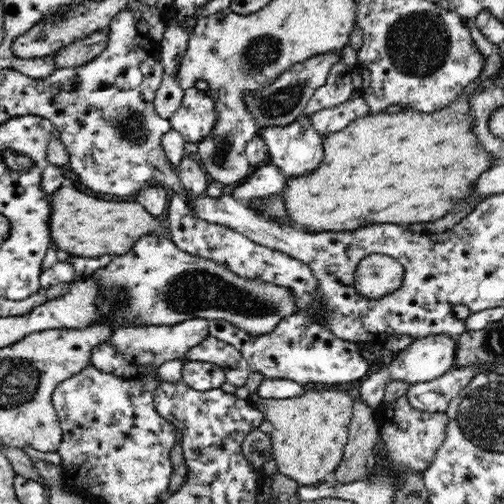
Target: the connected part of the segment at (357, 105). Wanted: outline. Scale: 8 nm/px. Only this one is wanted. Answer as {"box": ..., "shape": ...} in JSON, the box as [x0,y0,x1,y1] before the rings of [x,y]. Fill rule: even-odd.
{"box":[310,91,370,136],"shape":[[[355,91],[350,96],[350,100],[332,106],[332,108],[322,108],[310,116],[311,126],[320,135],[326,136],[332,132],[343,130],[357,118],[369,115],[370,107],[362,98],[360,91]]]}

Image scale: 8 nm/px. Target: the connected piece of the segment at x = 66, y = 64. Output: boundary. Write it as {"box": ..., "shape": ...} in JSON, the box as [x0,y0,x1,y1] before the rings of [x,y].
{"box":[55,26,108,68],"shape":[[[108,26],[88,34],[86,38],[74,40],[74,42],[55,53],[55,68],[76,68],[90,62],[103,50],[106,50],[108,40]]]}

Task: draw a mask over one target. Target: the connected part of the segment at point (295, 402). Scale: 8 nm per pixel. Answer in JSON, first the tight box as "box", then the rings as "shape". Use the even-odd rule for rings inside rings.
{"box":[247,390,353,486],"shape":[[[308,390],[300,397],[286,399],[264,399],[250,393],[247,400],[274,426],[271,440],[277,472],[292,478],[299,486],[310,486],[324,482],[326,474],[338,469],[343,460],[353,412],[353,402],[346,392]]]}

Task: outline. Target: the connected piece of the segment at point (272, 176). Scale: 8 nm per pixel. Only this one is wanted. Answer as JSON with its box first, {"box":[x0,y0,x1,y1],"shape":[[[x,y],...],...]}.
{"box":[229,161,286,204],"shape":[[[269,161],[260,164],[252,175],[229,191],[238,202],[250,204],[252,199],[280,194],[286,180],[284,171]]]}

